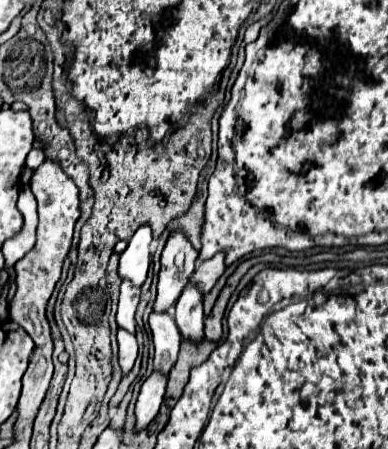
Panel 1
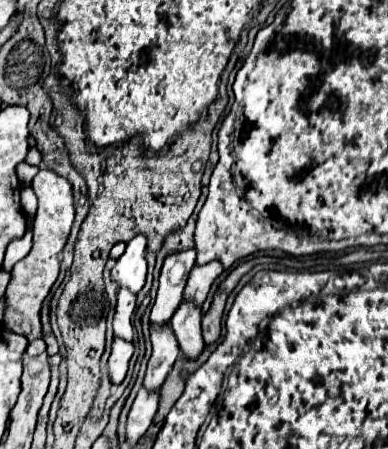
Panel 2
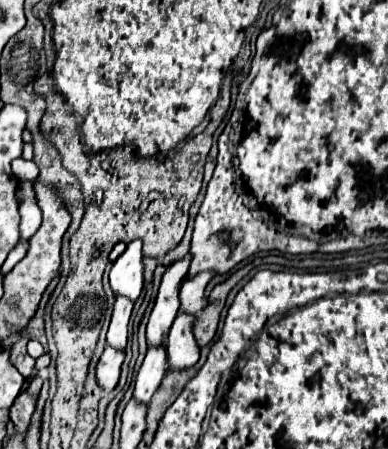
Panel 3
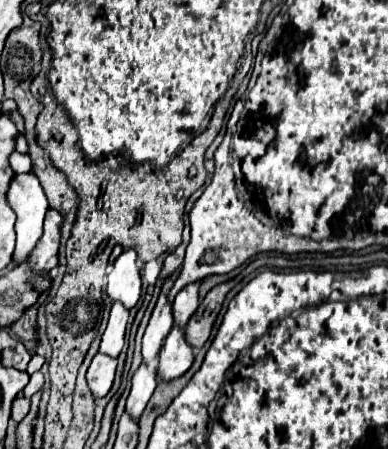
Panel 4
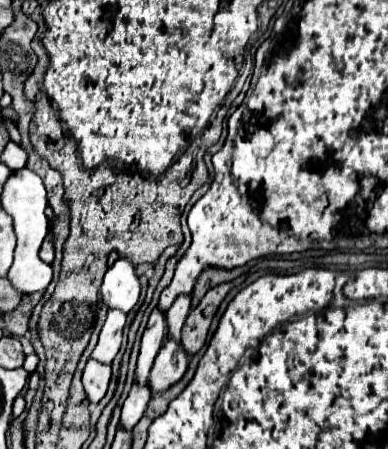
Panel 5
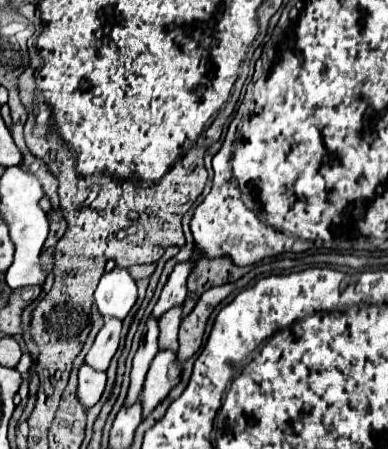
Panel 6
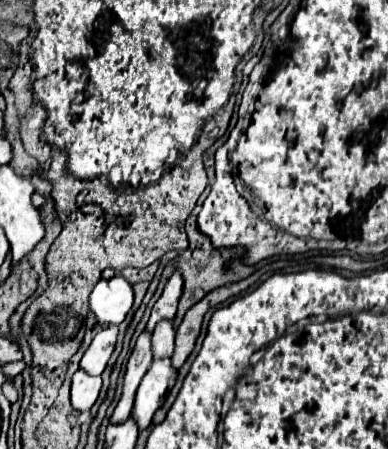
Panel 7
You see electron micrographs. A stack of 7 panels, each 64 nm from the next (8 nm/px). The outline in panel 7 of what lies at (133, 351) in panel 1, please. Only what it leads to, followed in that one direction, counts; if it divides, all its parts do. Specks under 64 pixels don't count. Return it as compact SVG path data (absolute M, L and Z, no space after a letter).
M82 370L74 374L72 386L70 386L70 402L78 412L88 412L102 388L102 378L100 376L88 376Z

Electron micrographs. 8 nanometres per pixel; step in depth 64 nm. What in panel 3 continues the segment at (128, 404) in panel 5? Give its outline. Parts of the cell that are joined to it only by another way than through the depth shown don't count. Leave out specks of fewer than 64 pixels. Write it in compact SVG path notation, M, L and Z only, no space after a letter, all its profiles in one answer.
M164 346L148 350L148 354L136 374L136 386L134 386L132 398L140 404L150 402L152 394L156 392L156 388L160 386L160 382L166 374L166 370L168 370L168 362L166 362Z

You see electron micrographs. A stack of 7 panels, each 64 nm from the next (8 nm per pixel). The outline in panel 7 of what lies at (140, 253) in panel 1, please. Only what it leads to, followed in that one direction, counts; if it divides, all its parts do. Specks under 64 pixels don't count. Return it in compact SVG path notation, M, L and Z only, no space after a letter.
M114 276L110 280L100 280L94 286L88 298L88 306L90 312L94 312L98 324L108 326L120 324L126 318L128 310L132 308L132 300L132 286L122 276Z

